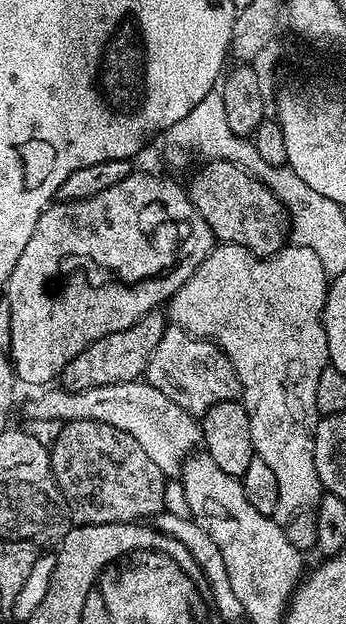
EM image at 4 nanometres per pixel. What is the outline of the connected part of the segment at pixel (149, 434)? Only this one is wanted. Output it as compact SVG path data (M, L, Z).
M145 379L130 381L129 383L117 383L105 387L89 387L89 391L69 391L62 387L47 387L39 393L27 405L26 416L30 419L59 419L64 423L69 421L100 421L109 423L137 439L137 444L157 467L161 467L164 478L175 479L180 476L183 463L200 448L203 439L203 430L200 422L189 411L177 407L169 395L161 395L157 387L153 387Z

